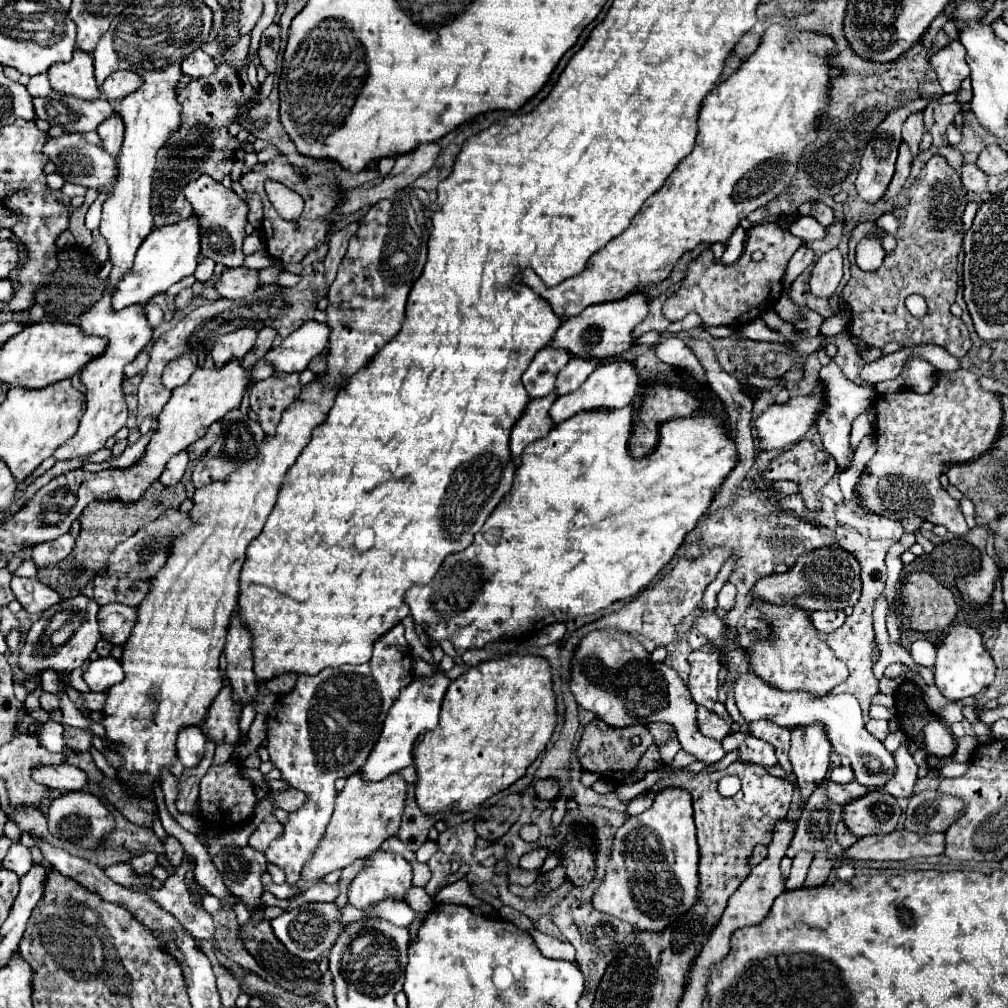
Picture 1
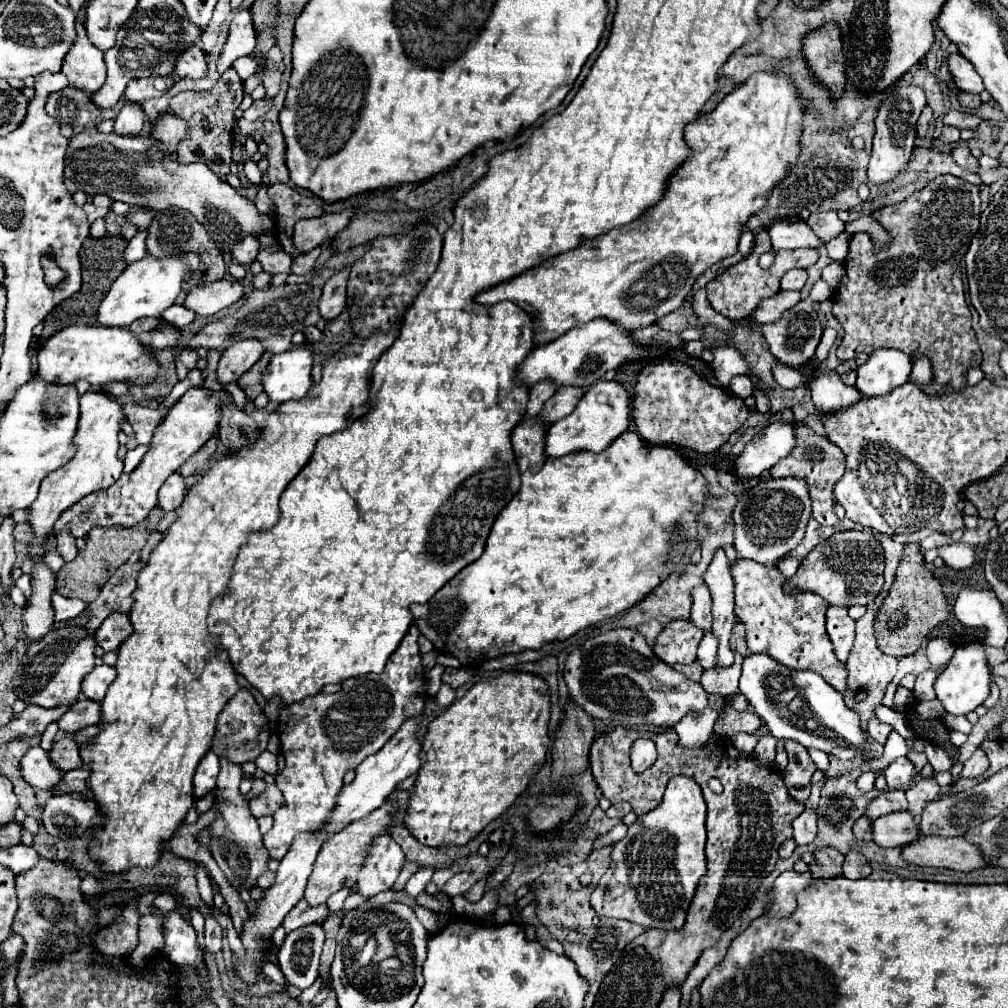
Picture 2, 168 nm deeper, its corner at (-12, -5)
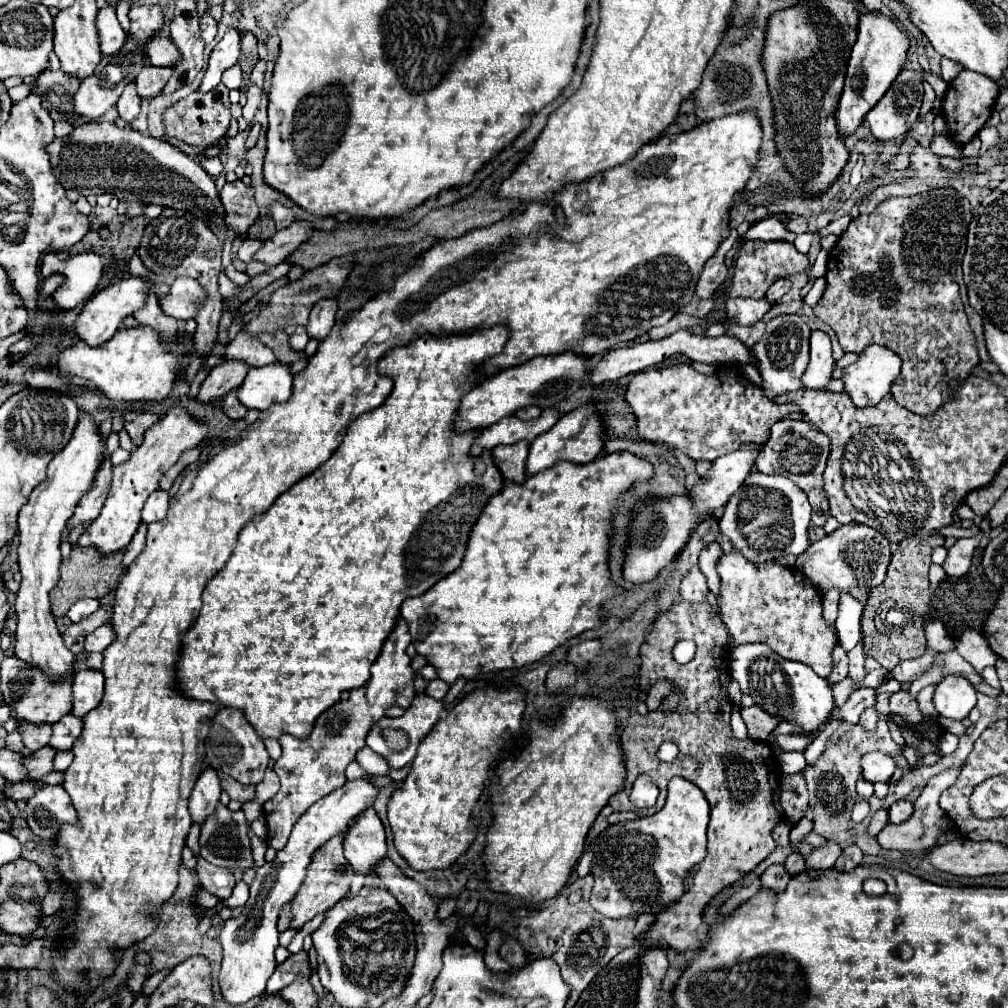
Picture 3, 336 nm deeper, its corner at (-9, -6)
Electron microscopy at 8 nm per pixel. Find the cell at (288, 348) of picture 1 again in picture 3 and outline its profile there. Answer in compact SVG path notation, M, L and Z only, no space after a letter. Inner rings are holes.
M274 362L260 368L250 368L244 378L238 398L244 406L266 410L274 402L286 402L292 396L294 374L288 364Z

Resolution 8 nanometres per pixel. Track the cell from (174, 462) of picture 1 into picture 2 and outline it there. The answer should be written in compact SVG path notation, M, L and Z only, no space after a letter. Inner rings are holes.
M173 473L173 475L167 479L167 483L161 485L161 489L159 489L159 503L157 503L157 505L159 505L165 513L177 509L179 503L181 503L181 499L185 497L185 489L187 489L185 479L183 479L179 473Z

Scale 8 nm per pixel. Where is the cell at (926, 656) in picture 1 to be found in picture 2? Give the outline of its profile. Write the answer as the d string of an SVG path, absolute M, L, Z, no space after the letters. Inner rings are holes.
M937 637L937 639L931 639L927 643L927 657L929 657L929 661L933 665L945 665L945 663L949 663L949 659L953 657L953 653L955 653L955 647L947 639Z

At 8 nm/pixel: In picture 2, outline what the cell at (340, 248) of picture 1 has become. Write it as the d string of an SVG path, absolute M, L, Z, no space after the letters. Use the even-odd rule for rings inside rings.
M349 267L335 273L323 287L323 295L319 299L319 315L327 321L339 317L339 313L345 309L345 289L347 289L347 277Z

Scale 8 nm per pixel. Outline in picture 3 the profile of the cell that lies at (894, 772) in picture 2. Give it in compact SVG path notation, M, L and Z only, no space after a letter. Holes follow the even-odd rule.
M870 752L862 758L862 778L868 782L888 782L894 770L894 758L888 754Z

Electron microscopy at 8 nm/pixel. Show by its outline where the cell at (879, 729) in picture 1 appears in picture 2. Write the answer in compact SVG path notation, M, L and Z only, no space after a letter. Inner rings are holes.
M871 717L869 719L869 725L867 725L867 733L877 741L877 743L885 743L889 733L891 733L891 727L881 723L877 717Z

